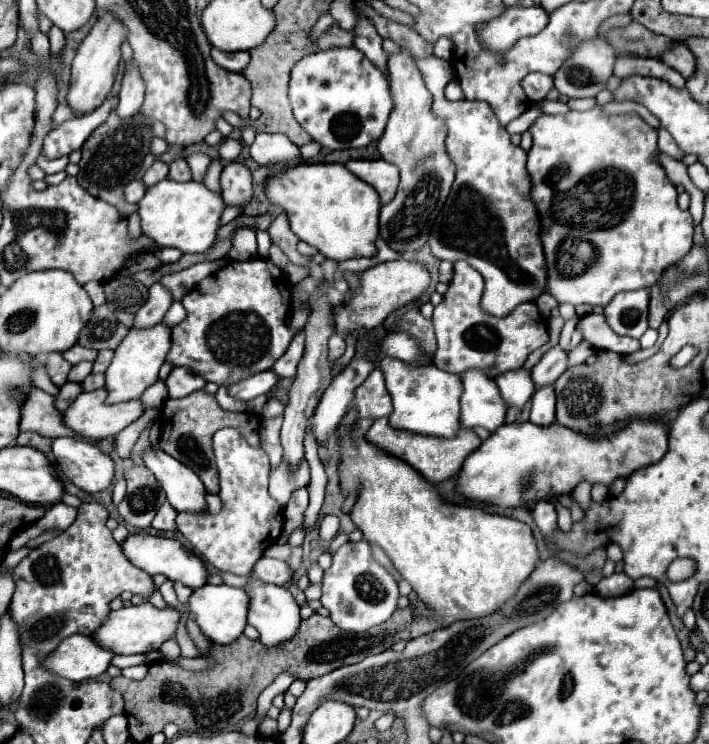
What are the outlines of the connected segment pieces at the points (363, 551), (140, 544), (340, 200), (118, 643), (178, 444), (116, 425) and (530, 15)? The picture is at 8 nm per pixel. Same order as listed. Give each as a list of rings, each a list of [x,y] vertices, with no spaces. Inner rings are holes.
[[[366,540],[346,542],[332,558],[332,566],[324,570],[322,578],[322,606],[330,612],[330,620],[348,632],[364,632],[376,624],[386,622],[398,608],[398,584],[392,574],[380,566],[370,552]],[[326,582],[326,592],[324,592]]]
[[[132,534],[132,536],[128,536],[128,542],[124,542],[122,546],[124,546],[124,552],[128,554],[128,560],[134,562],[136,566],[140,566],[150,576],[164,574],[168,580],[182,582],[192,590],[204,586],[208,580],[208,570],[206,570],[202,558],[198,558],[194,552],[186,550],[178,540],[170,540],[170,538],[162,538],[162,536],[148,536],[148,534]]]
[[[298,164],[268,176],[264,190],[268,200],[286,212],[292,232],[318,248],[326,258],[348,260],[376,254],[380,214],[378,194],[368,184],[360,182],[344,164]]]
[[[144,602],[140,606],[124,606],[116,612],[110,612],[106,624],[100,626],[100,630],[96,630],[92,636],[100,638],[100,642],[104,642],[104,646],[108,646],[114,654],[144,654],[150,650],[158,650],[160,644],[172,640],[180,618],[182,614],[172,606],[156,608],[150,602]]]
[[[196,390],[186,398],[180,400],[166,400],[162,406],[162,416],[160,416],[160,426],[162,426],[162,436],[158,442],[158,448],[174,456],[178,462],[186,464],[192,468],[198,478],[204,482],[208,494],[218,494],[218,470],[212,454],[212,434],[220,428],[236,428],[252,446],[260,446],[260,436],[258,436],[258,418],[252,414],[236,414],[236,412],[226,412],[218,406],[216,398],[212,394],[206,394],[204,390]]]
[[[104,388],[82,392],[62,414],[64,426],[88,440],[108,440],[142,416],[140,400],[104,406],[104,398]]]
[[[510,6],[498,18],[476,26],[480,44],[490,52],[508,52],[520,38],[536,36],[548,24],[548,14],[542,6],[522,8]]]

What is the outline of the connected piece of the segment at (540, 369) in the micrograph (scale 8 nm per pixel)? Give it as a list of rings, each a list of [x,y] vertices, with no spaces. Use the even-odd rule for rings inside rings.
[[[554,346],[542,356],[542,360],[532,368],[534,384],[554,384],[556,378],[568,368],[568,356],[560,346]]]

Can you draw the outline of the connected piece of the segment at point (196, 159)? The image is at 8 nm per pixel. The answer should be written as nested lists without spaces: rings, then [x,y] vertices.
[[[196,152],[196,154],[190,154],[186,160],[188,160],[190,168],[192,168],[192,180],[202,182],[204,176],[206,176],[206,170],[208,170],[208,166],[210,166],[210,158],[208,158],[206,154]]]

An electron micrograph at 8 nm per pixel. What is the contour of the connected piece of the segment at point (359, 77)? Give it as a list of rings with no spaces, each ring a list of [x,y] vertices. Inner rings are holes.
[[[336,48],[302,58],[290,74],[290,104],[300,126],[328,150],[364,148],[376,142],[394,106],[388,78],[356,48]]]

